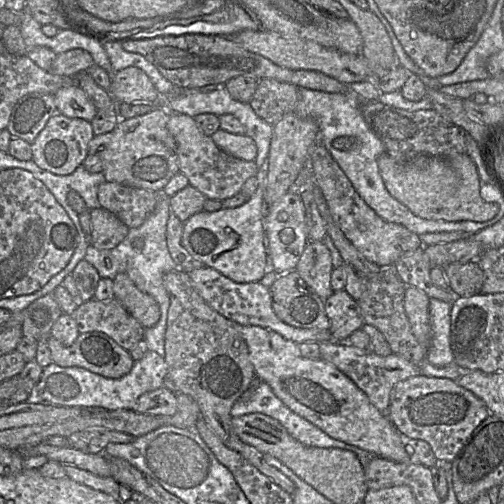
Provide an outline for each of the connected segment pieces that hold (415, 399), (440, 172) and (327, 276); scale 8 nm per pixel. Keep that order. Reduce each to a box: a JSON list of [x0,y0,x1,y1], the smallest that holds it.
[[386,375,490,462],[378,153,498,222],[296,240,334,301]]

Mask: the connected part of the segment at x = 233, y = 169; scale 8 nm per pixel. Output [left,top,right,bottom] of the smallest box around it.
[167,113,257,202]

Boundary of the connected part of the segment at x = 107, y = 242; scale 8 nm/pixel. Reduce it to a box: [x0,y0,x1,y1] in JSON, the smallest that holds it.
[90,208,129,250]

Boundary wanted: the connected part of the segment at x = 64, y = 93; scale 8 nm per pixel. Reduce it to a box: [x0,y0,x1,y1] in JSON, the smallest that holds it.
[53,84,98,122]

